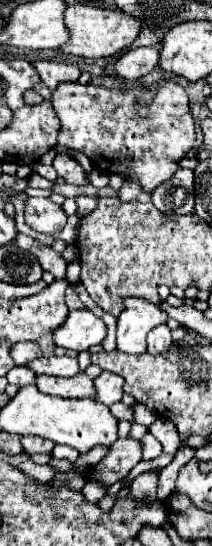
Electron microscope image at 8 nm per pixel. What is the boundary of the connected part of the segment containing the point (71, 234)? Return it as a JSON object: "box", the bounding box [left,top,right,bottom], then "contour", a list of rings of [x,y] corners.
{"box":[58,216,80,242],"contour":[[[70,216],[68,218],[68,224],[64,226],[62,234],[58,234],[58,238],[66,240],[66,242],[74,242],[76,240],[76,232],[78,232],[78,224],[80,224],[80,216]]]}

